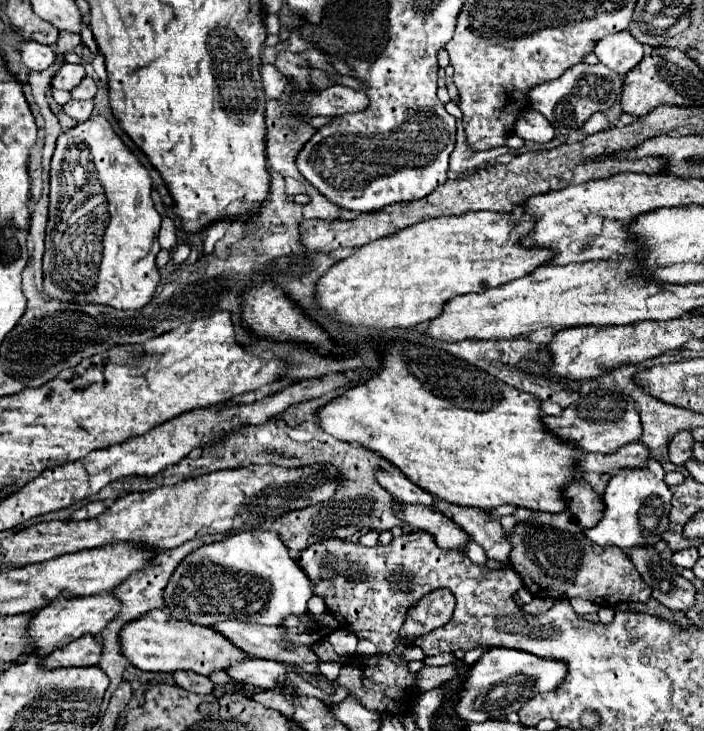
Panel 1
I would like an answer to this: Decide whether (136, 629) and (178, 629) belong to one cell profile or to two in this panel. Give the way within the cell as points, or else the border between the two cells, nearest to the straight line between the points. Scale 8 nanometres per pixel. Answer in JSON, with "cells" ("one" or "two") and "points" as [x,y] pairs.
{"cells":"one","points":[[139,625]]}

